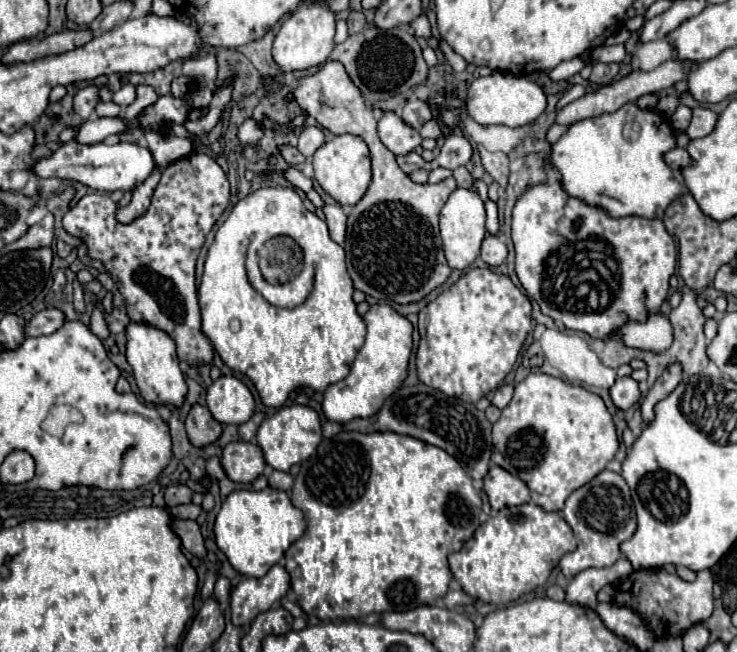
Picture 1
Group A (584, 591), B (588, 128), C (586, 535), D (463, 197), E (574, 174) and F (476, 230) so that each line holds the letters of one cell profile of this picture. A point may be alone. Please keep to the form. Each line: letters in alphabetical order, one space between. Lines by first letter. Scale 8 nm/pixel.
A
B E
C
D F

